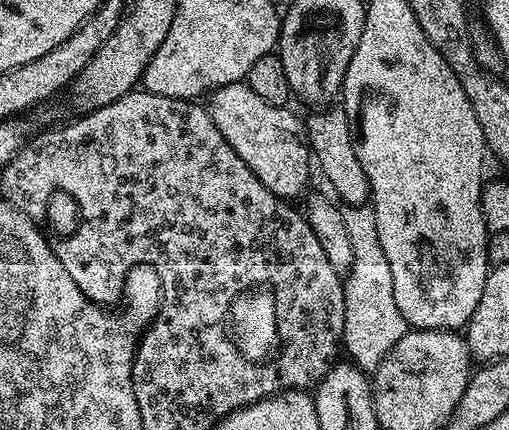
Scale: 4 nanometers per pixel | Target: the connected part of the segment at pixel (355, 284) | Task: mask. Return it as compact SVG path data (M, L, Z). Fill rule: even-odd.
M369 204L350 205L343 208L342 217L352 241L353 262L344 279L345 325L342 326L341 344L352 363L365 373L373 374L390 355L393 346L404 337L409 325L393 297L392 267L377 237L375 211Z

